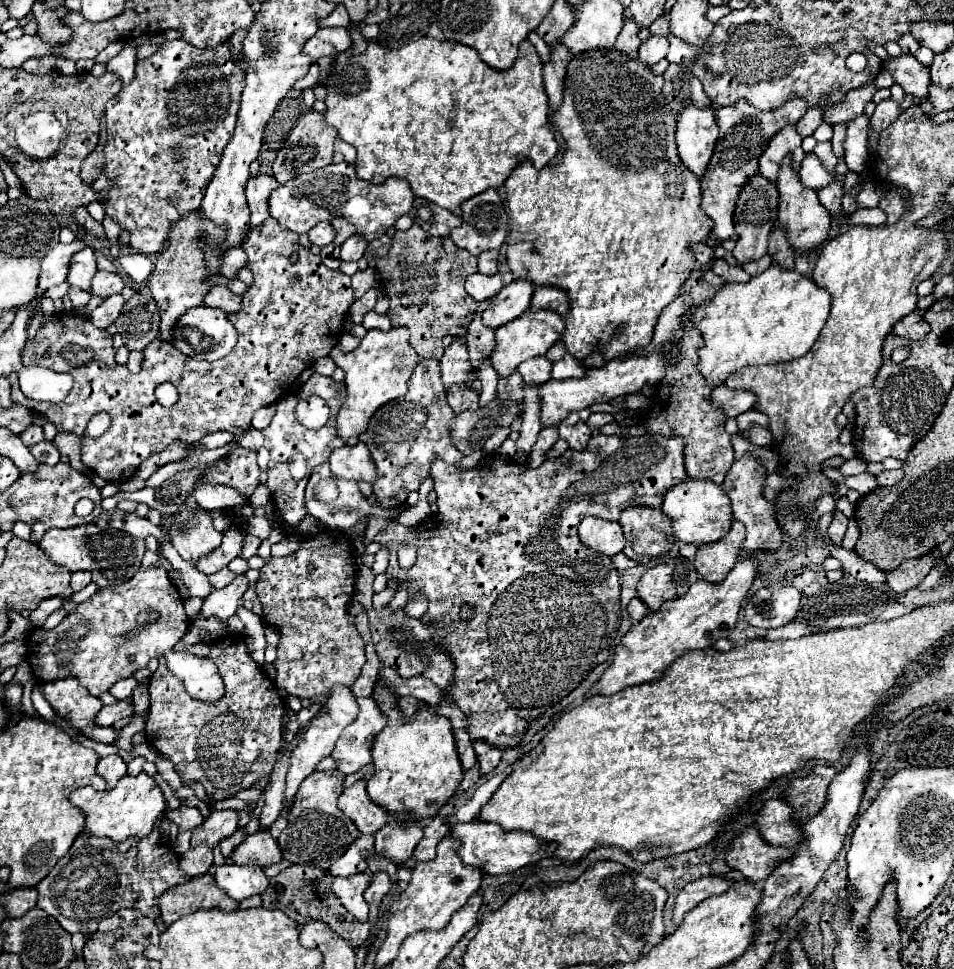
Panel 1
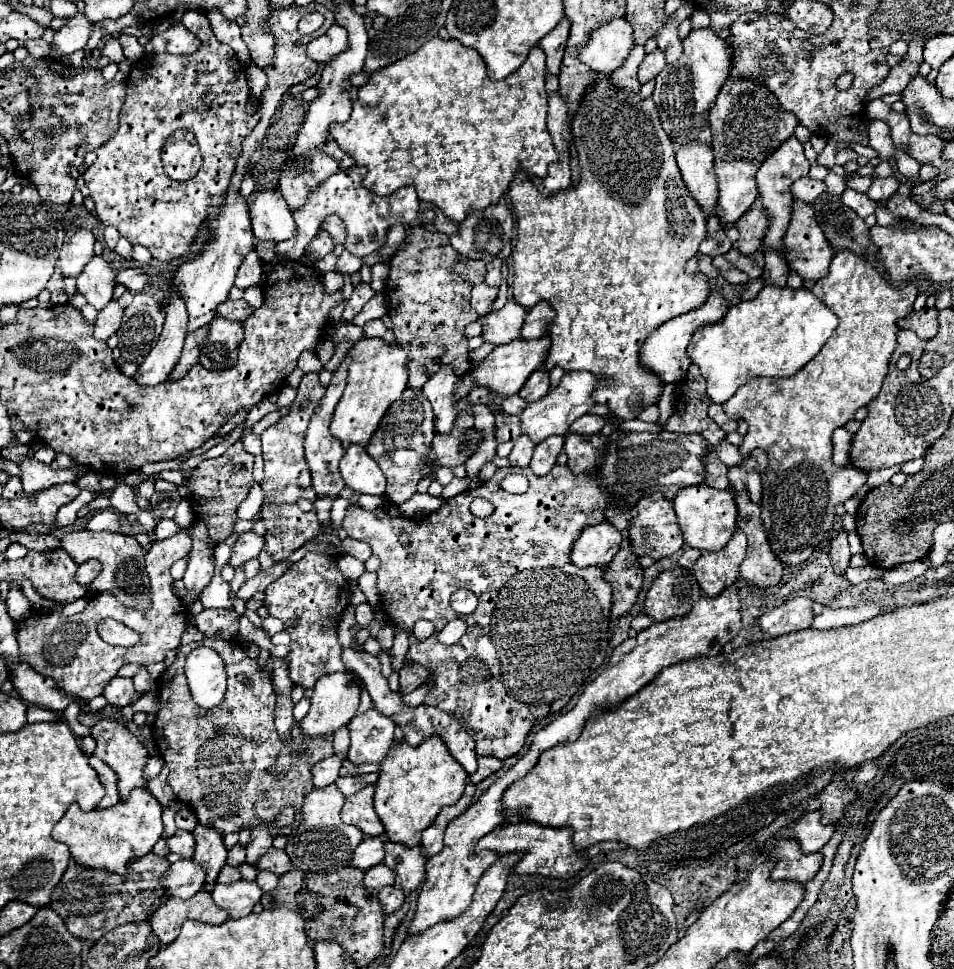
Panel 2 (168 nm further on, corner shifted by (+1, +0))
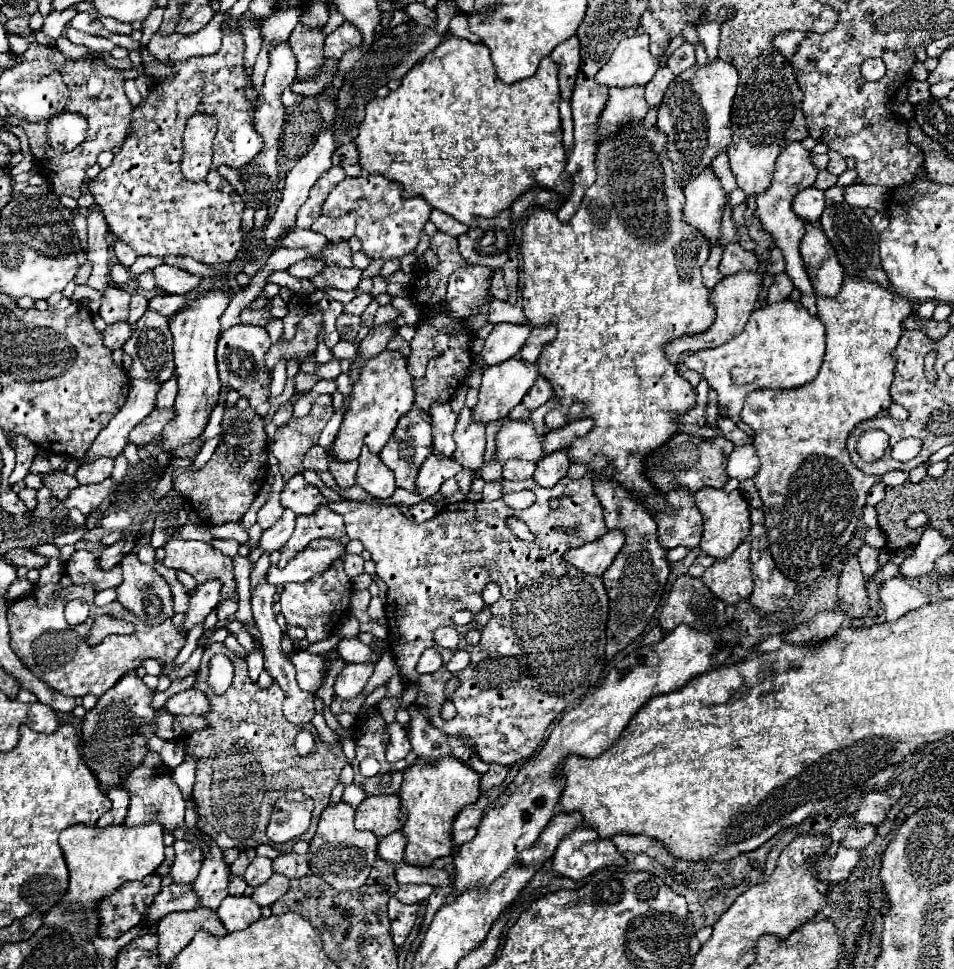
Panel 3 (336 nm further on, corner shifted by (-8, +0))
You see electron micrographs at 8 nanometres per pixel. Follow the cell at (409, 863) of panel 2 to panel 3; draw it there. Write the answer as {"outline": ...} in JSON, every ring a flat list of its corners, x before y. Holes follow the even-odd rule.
{"outline":[[407,884,401,885,395,896,405,904,415,904,415,902,427,900,431,892,433,892,433,886,429,884]]}

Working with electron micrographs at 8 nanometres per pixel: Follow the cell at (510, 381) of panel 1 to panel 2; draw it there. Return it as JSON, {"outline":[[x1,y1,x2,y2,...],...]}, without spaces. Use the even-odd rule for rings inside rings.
{"outline":[[514,394,512,398,504,398,504,402,500,402,500,408,506,412,506,414,520,414,524,410,524,402,518,394]]}

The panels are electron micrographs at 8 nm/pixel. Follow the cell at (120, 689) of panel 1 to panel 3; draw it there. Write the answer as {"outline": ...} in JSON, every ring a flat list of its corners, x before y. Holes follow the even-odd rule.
{"outline":[[135,672,125,674,113,688,109,688,93,710,89,710,83,718,83,744,81,754,87,766,97,776,101,790,109,790,111,786,123,786,123,776,131,768,131,764,139,764,147,754,147,740,151,736,171,740,173,738,174,716,163,708,151,708,153,690,149,690]]}

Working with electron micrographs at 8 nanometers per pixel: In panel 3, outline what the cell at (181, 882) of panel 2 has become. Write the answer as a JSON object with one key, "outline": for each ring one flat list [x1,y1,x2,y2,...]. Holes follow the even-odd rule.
{"outline":[[169,884,161,888,157,898,153,900,153,906,147,910,145,924,153,924,155,920,163,918,169,912,193,910,193,908,197,908,197,894,193,894,193,886]]}

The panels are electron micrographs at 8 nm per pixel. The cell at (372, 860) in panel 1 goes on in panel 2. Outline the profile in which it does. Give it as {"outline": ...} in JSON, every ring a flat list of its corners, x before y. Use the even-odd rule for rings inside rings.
{"outline":[[386,886,384,890,380,890,378,898,380,898,382,910,384,910,386,916,394,914,394,912,400,910,402,904,404,904,404,892,402,892,400,888,396,888,396,886]]}

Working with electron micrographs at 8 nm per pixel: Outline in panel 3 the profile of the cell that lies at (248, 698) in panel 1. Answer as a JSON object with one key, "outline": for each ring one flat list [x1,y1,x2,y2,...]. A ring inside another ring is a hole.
{"outline":[[213,642,209,648,205,648,193,688,205,693,211,704,211,710,203,714,209,726,205,730,197,730,179,738,185,748,185,760,197,760,197,780,193,786,195,810,199,814,197,828,217,840,221,850,245,850,255,848,257,844,268,844,278,852,291,852,295,840,274,844,267,838,265,830,277,798,291,790,301,790,315,802,309,830,299,838,310,842,315,835,321,810,329,804,329,794,339,780,339,772,347,764,341,746,345,740,353,738,355,728,343,730,339,734,339,740,332,746,317,742,315,750,309,756,301,758,293,746,297,732,308,729,317,739,317,729,312,723,303,727,287,722,281,712,283,690,277,686,277,682,273,682,269,688,259,688,259,684,249,678,247,662,227,650,221,642],[219,652,229,654,235,666,233,684,221,696,207,688,205,682,209,673,209,658]]}

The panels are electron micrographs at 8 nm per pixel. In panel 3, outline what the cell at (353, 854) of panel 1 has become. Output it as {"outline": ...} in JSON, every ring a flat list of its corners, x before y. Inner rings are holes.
{"outline":[[393,832,381,838,377,846,377,856,381,856,385,862,399,864,403,860,403,848,405,848,405,836,401,832]]}

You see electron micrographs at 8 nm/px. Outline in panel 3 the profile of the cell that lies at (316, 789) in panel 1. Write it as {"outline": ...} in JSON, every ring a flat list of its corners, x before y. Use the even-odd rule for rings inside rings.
{"outline":[[347,802,329,804,319,818,317,832,309,844,309,864,311,872,319,878,323,878,327,884,331,884,339,892,355,890,357,886,363,886,369,870,377,858,377,844,379,838,369,832,361,832,353,826,353,808]]}

